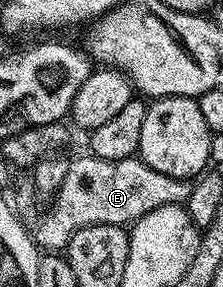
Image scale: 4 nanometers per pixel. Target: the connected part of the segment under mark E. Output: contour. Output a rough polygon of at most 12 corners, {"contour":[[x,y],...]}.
{"contour":[[85,153],[31,223],[46,252],[87,225],[188,202],[188,180]]}

